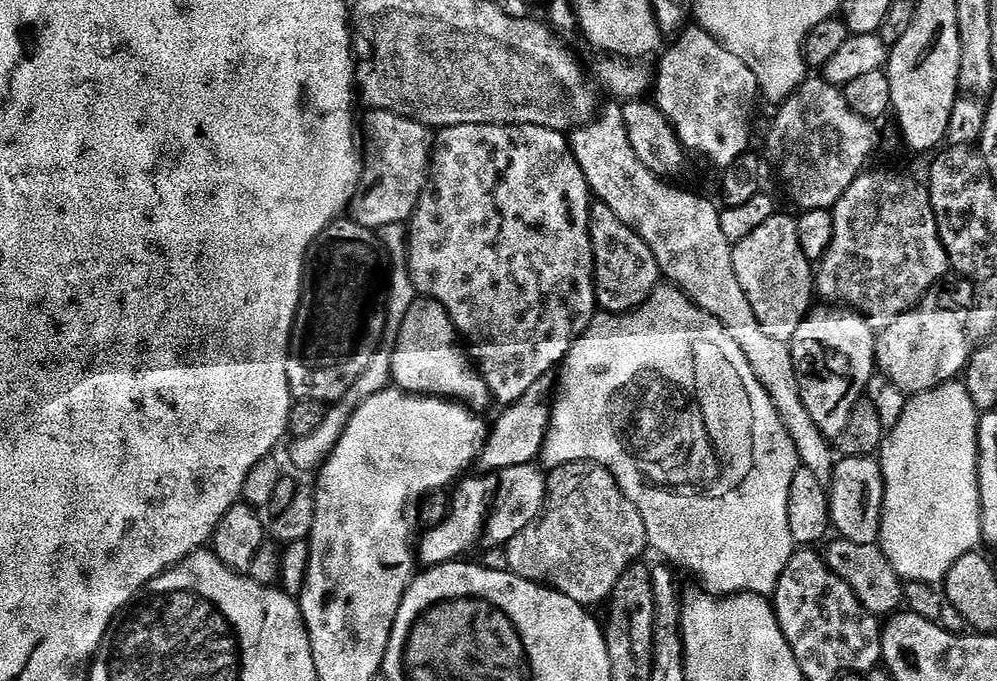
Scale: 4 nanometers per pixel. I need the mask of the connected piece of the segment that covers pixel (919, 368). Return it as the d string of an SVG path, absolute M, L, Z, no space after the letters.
M928 292L920 304L909 307L896 316L876 338L876 366L899 391L909 397L930 392L955 381L965 371L974 351L968 345L968 312L948 292Z

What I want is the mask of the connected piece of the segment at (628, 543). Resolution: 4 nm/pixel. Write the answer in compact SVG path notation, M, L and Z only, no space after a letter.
M561 464L551 469L546 487L543 509L534 523L512 539L506 546L508 552L507 571L526 578L535 584L543 584L556 592L574 598L574 602L585 606L600 604L609 599L613 590L633 566L641 563L640 555L649 551L646 522L638 514L638 506L622 494L618 482L597 464Z

